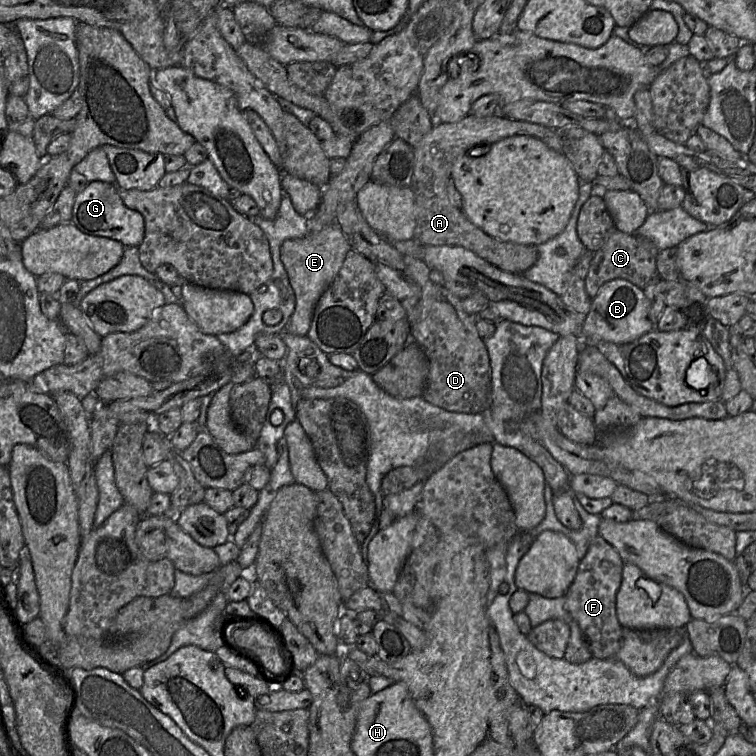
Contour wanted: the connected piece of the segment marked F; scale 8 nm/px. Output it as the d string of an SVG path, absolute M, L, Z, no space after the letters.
M599 534L591 541L586 555L580 559L575 579L565 594L565 609L578 623L584 640L592 654L592 658L615 658L621 646L623 628L616 614L616 596L622 581L625 562L618 551Z

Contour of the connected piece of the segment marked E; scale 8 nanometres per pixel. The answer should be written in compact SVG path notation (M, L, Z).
M337 224L325 226L319 231L310 231L303 238L287 239L283 242L280 248L281 261L296 300L294 312L284 330L299 336L308 334L316 305L334 281L351 248L351 244Z

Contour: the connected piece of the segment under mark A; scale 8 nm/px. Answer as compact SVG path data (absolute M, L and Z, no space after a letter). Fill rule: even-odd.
M500 113L489 117L477 117L468 114L454 123L436 122L414 151L414 175L411 188L415 195L416 226L414 239L422 245L449 245L463 247L498 269L514 274L521 274L532 267L537 259L536 246L514 244L499 241L472 224L461 209L454 207L447 192L447 182L455 162L472 147L477 150L481 145L490 145L503 138L515 135L527 135L546 139L555 130L545 126L519 121L503 116ZM479 145L478 147L475 147Z

